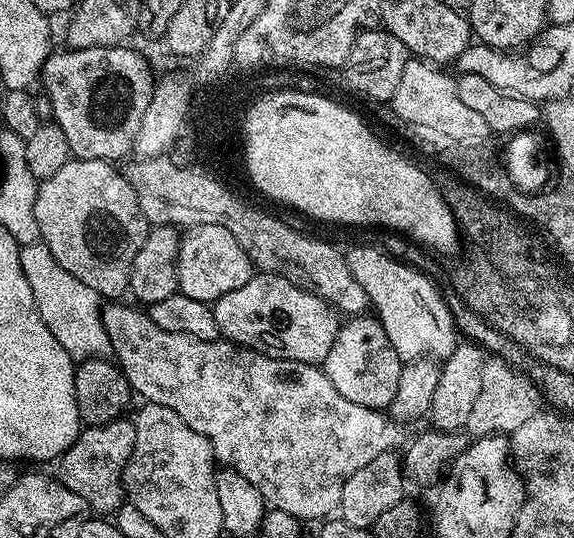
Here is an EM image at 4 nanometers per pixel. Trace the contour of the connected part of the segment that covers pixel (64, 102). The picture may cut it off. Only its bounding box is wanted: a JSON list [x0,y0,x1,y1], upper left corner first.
[41,45,156,161]

